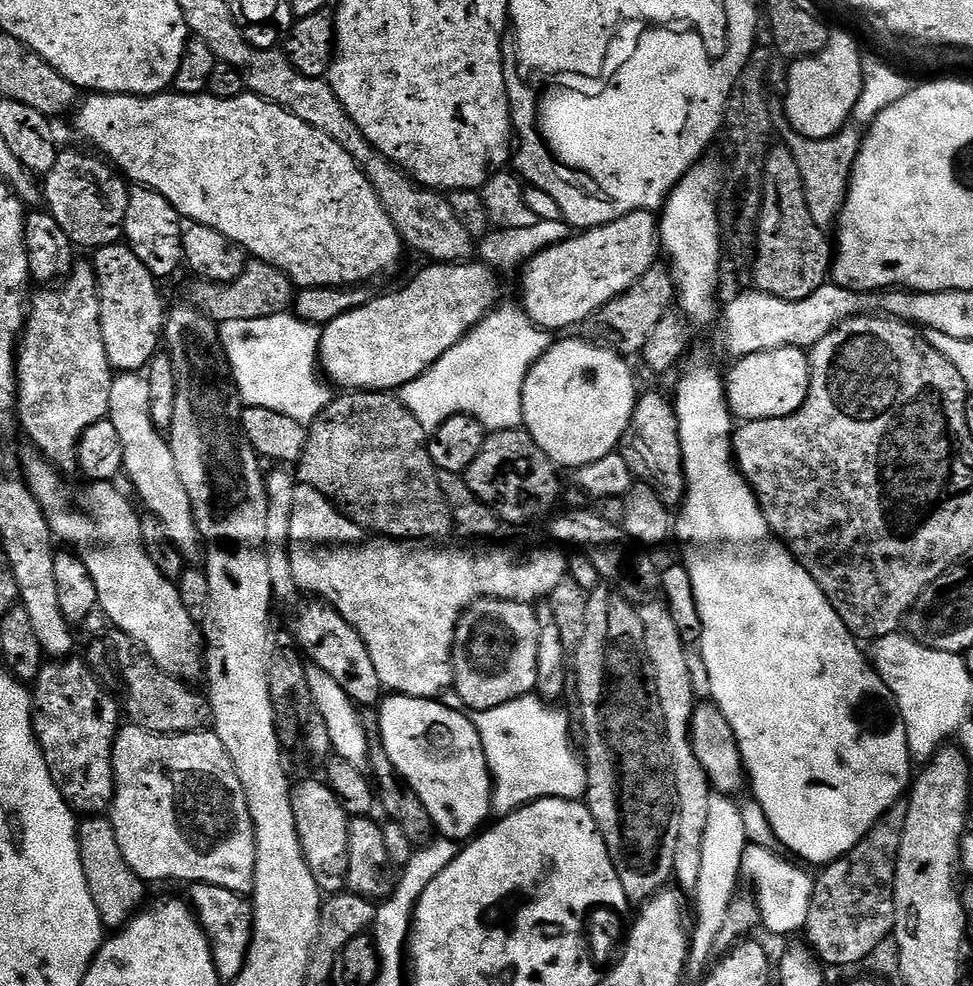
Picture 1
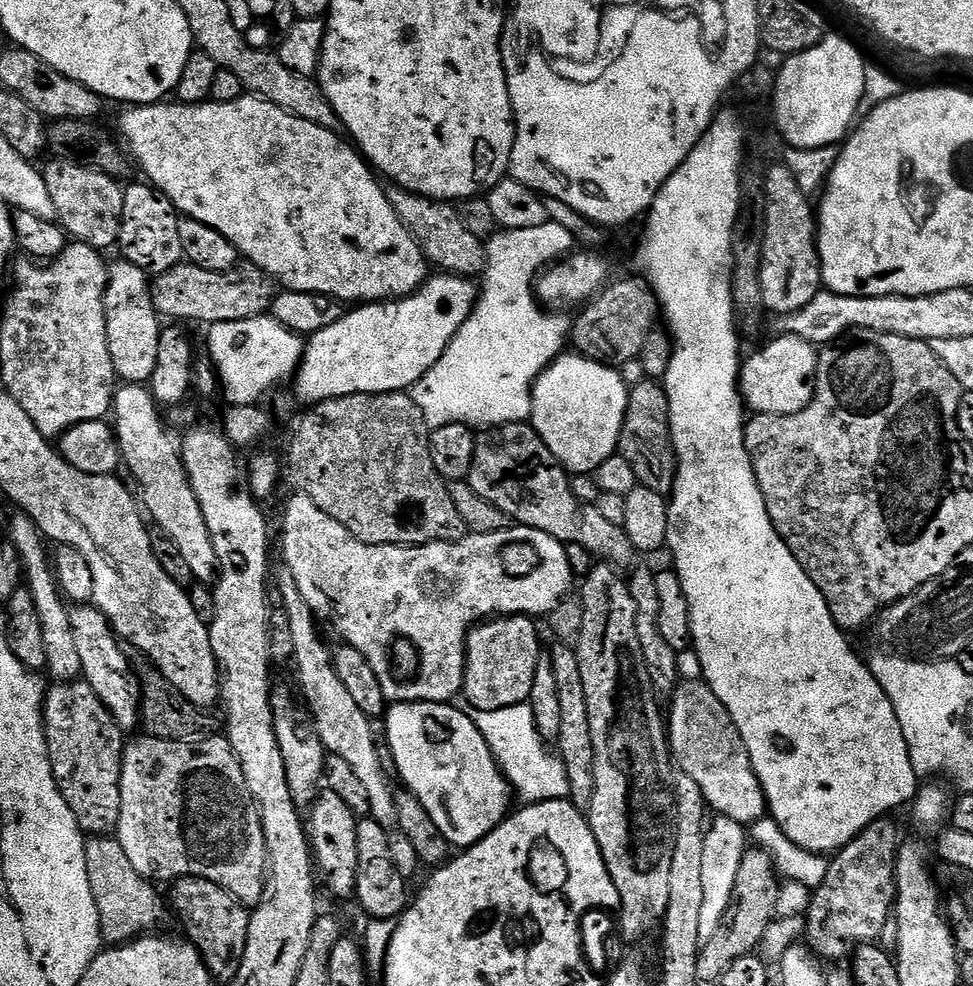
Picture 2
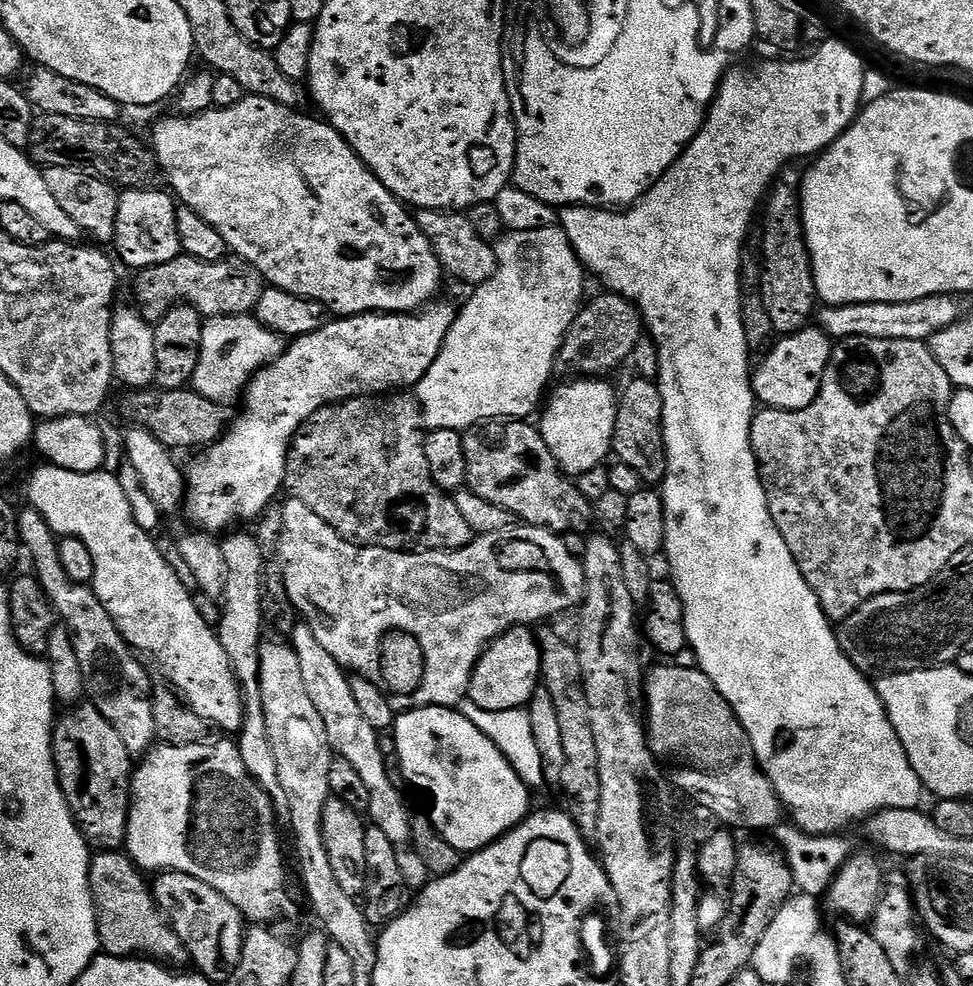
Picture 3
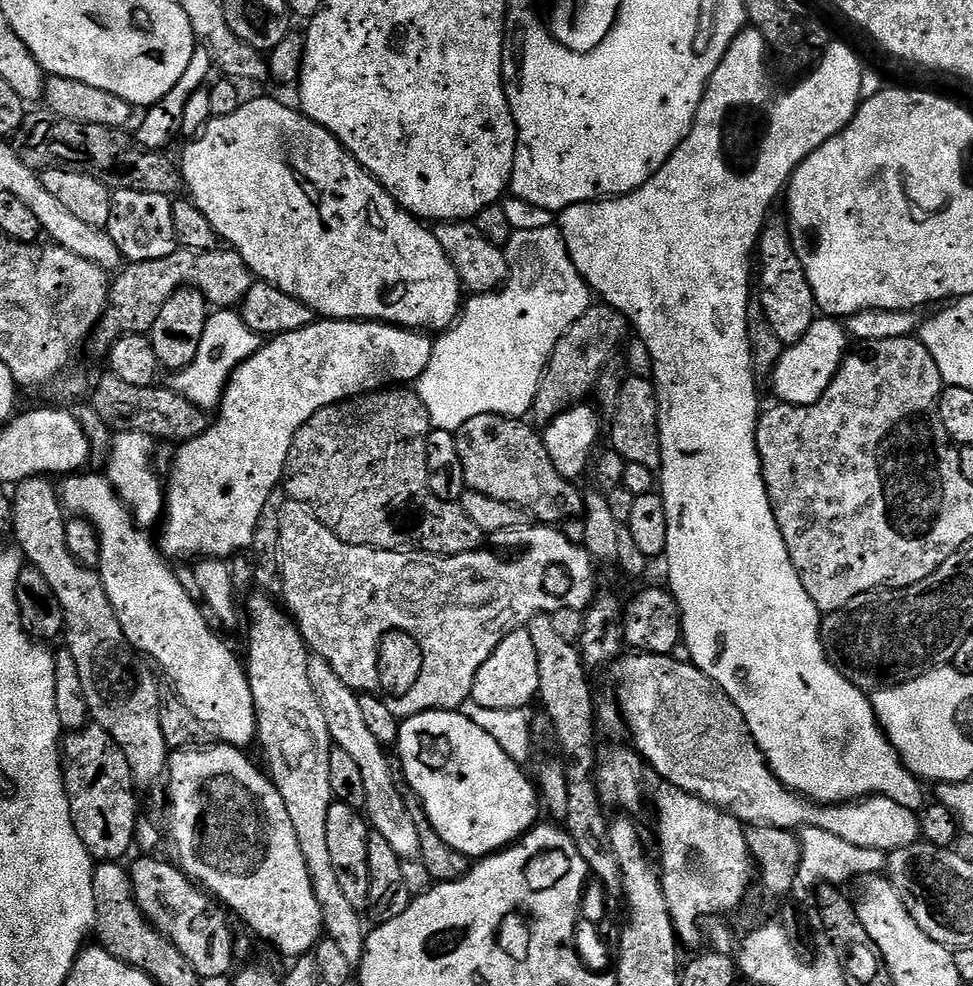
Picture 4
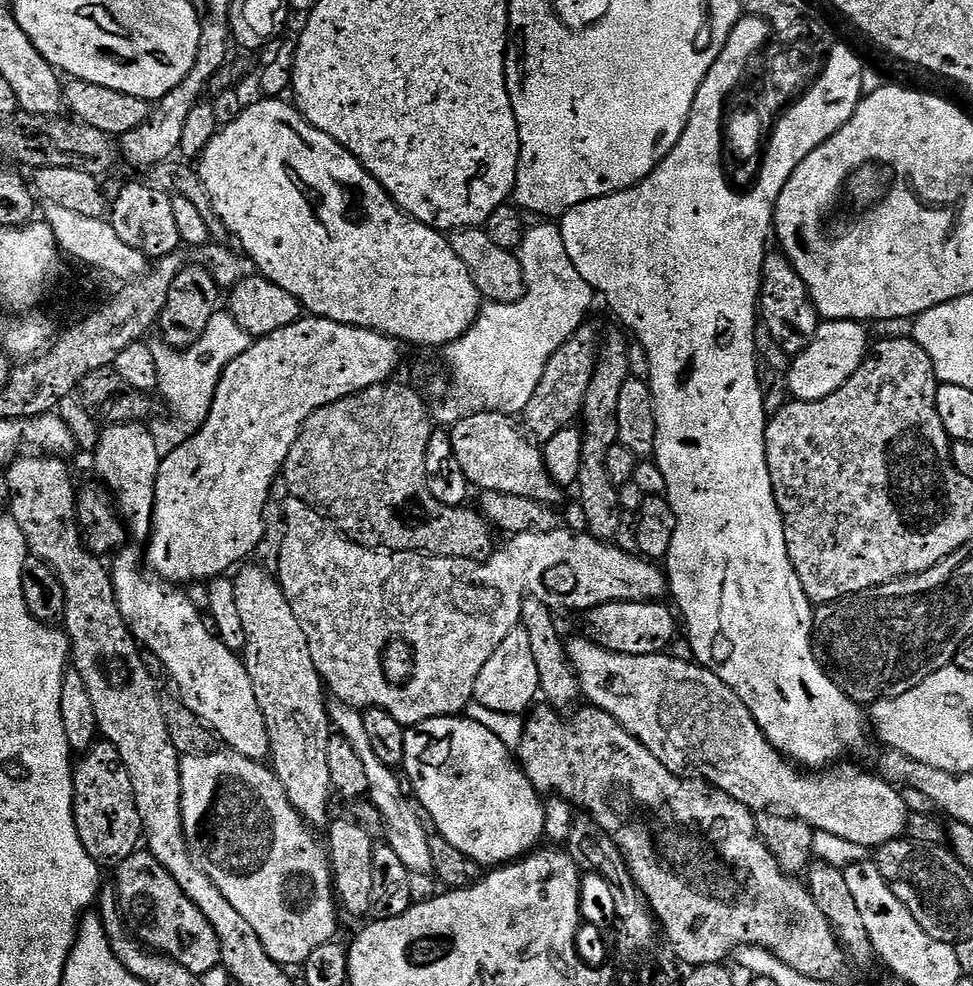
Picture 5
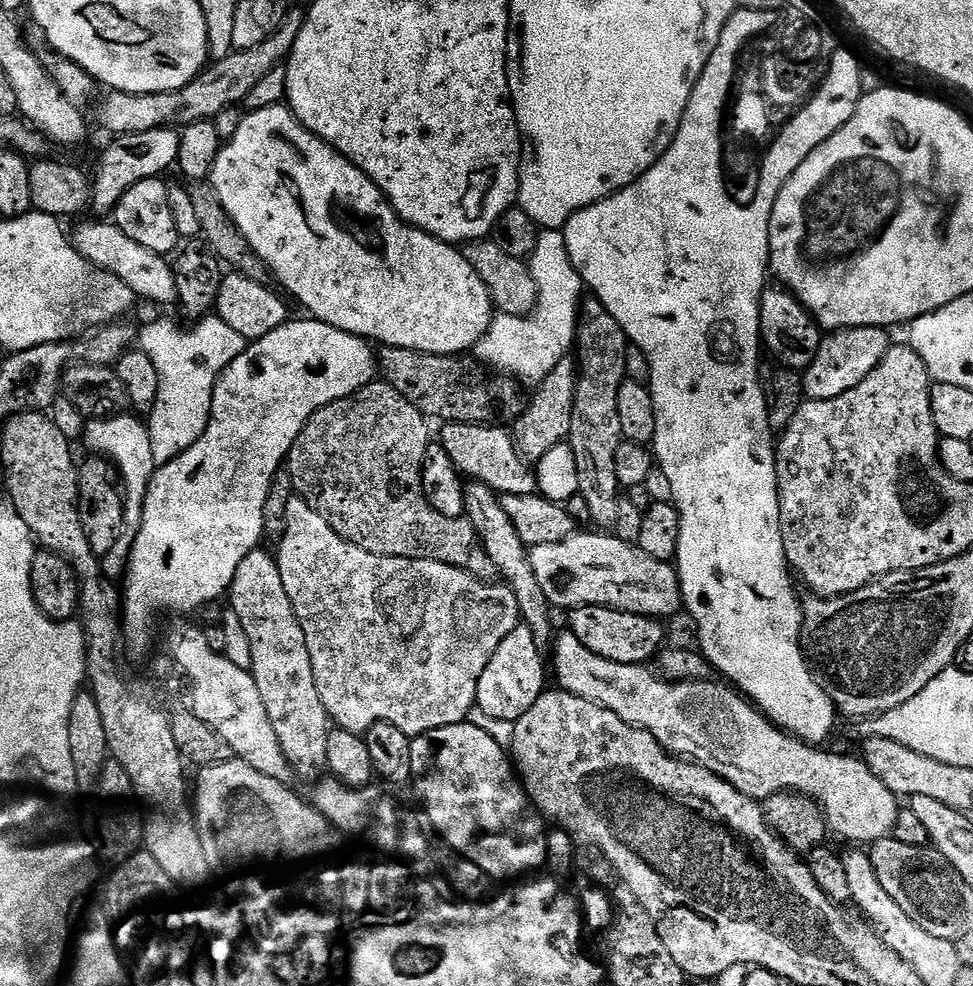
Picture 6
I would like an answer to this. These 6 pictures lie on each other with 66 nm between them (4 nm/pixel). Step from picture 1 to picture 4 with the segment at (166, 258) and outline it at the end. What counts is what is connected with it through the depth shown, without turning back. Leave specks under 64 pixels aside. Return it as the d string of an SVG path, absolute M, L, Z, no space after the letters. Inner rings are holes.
M115 190L112 192L112 209L107 233L114 238L121 257L133 264L166 258L178 250L174 230L173 197L162 194L146 194L146 190Z

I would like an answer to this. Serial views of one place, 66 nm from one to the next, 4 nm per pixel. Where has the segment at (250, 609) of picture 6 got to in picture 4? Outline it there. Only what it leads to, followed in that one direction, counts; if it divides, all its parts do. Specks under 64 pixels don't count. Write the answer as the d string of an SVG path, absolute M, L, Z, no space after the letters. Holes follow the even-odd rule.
M256 594L252 600L252 657L246 660L246 671L256 707L258 746L268 755L266 771L286 802L290 822L294 822L315 897L322 906L325 935L337 943L345 959L356 968L364 957L366 927L359 909L350 905L338 884L327 847L326 814L330 814L334 802L330 790L330 754L334 745L318 694L310 686L309 659L310 649L296 621L273 597Z

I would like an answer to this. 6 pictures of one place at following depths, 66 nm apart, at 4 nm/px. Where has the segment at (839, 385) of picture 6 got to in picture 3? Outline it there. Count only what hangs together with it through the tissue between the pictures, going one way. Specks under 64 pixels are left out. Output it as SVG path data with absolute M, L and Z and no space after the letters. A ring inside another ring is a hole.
M818 326L803 328L801 332L794 332L777 339L773 343L768 356L755 369L752 377L752 389L756 391L757 401L765 408L790 410L797 412L814 398L818 398L818 390L826 374L826 366L832 357L834 341Z

